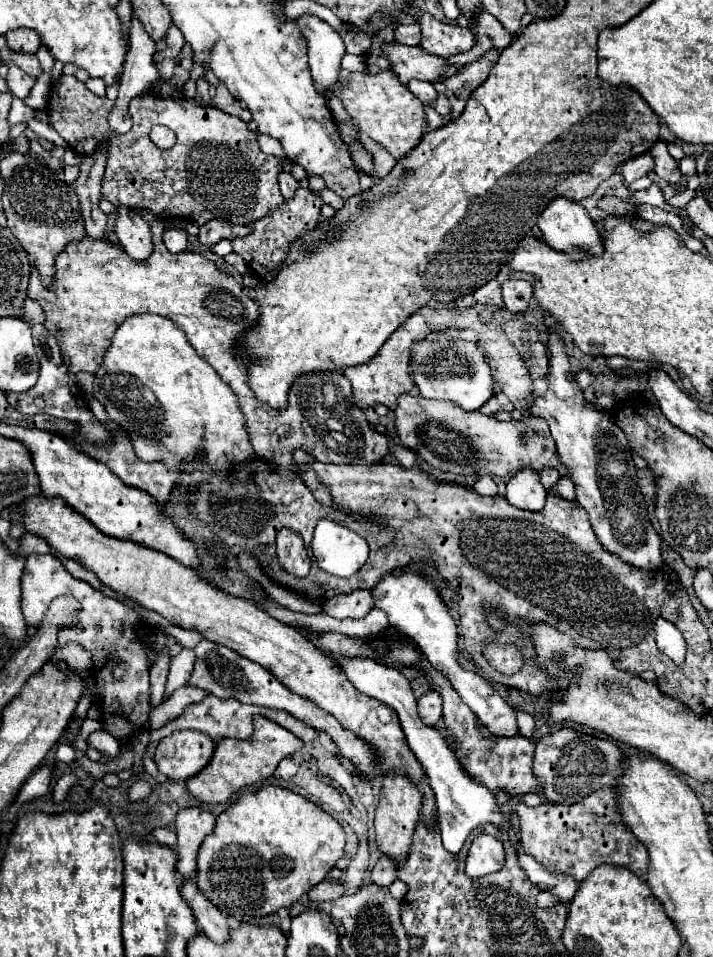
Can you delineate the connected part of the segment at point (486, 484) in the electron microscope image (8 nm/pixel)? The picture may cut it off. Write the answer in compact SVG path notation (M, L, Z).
M480 476L480 478L476 480L476 484L474 484L474 490L476 490L478 494L488 494L488 496L498 494L498 486L496 486L496 482L494 482L490 476Z

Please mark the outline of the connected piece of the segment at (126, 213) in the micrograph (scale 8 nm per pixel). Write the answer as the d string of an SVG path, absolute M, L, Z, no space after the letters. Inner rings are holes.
M120 208L116 224L114 224L114 232L130 258L144 260L150 256L152 252L150 226L140 218L138 212Z

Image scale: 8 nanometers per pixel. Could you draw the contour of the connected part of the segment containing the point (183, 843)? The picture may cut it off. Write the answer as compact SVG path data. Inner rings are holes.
M184 808L176 816L178 860L176 874L182 880L192 880L196 872L196 854L202 840L214 830L216 818L204 808Z

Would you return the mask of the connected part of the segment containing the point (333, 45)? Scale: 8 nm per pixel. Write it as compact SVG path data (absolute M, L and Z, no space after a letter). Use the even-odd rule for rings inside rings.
M302 14L296 18L296 26L304 32L308 42L308 60L316 90L330 94L328 90L340 78L340 60L344 56L344 42L340 34L330 28L322 18L314 14Z

